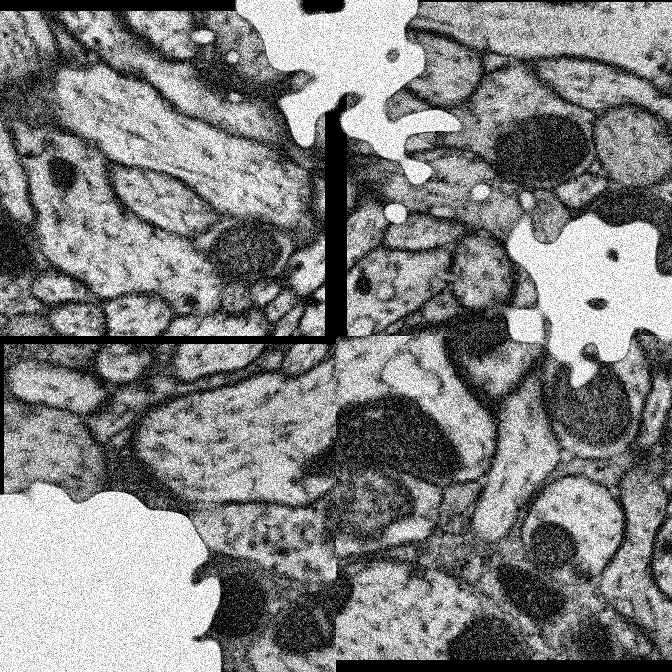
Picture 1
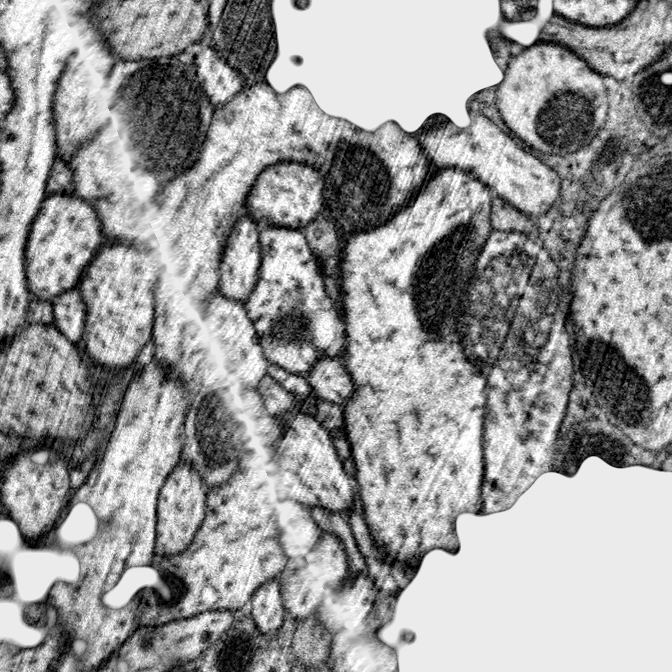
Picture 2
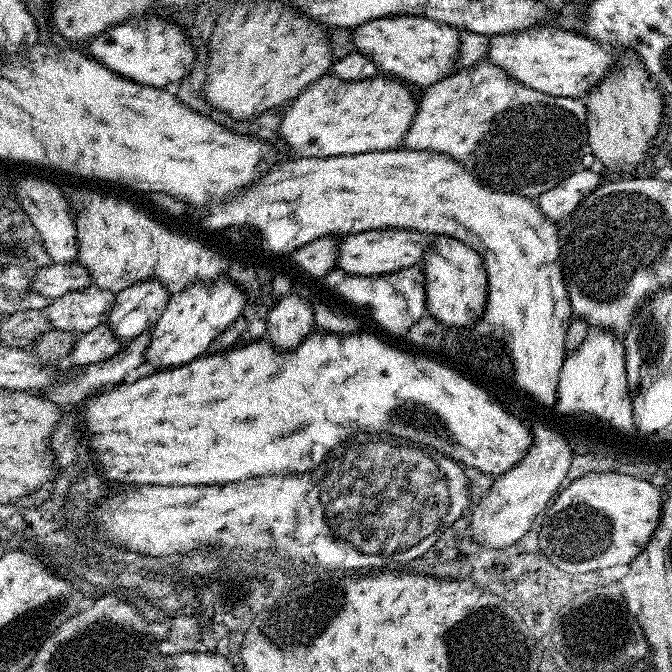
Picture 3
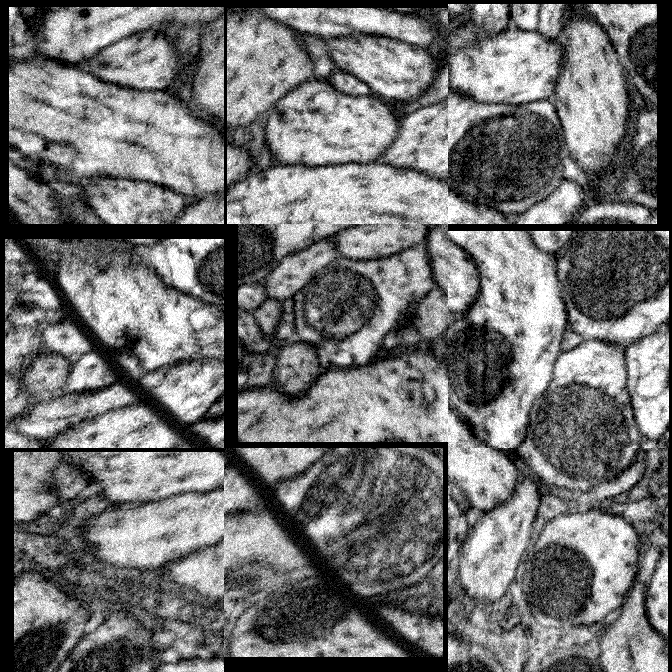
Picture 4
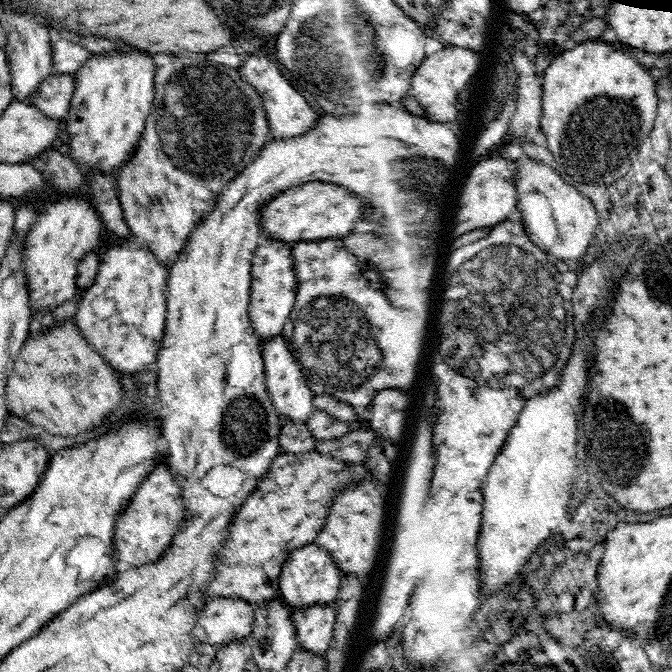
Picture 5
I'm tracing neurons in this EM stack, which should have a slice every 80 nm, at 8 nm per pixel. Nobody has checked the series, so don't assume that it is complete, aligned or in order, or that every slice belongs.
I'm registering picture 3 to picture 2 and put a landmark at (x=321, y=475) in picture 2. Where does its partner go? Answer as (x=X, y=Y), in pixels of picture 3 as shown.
(x=198, y=321)

